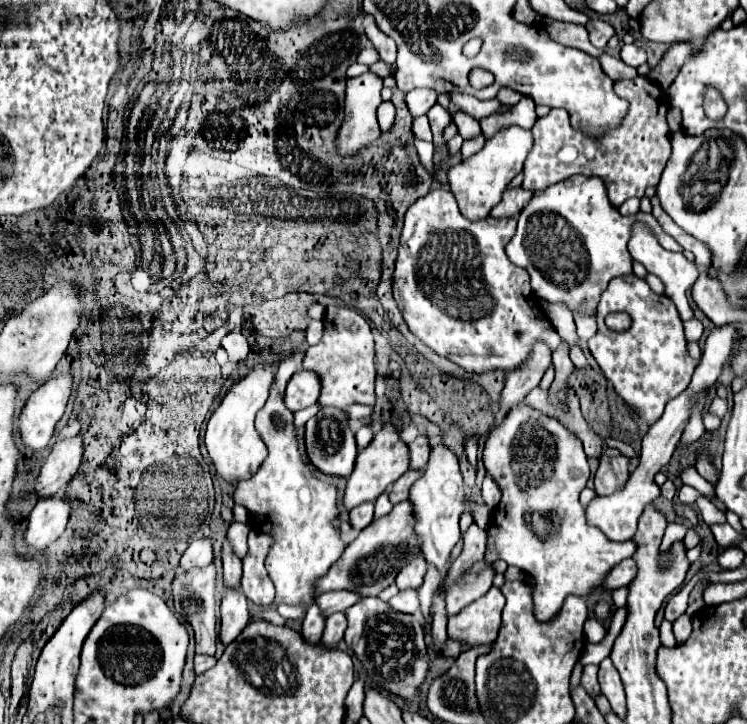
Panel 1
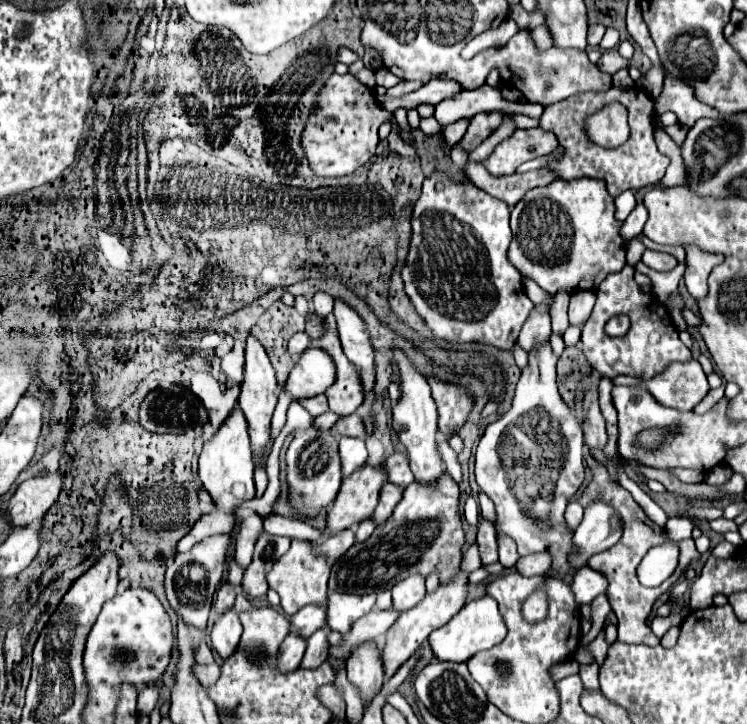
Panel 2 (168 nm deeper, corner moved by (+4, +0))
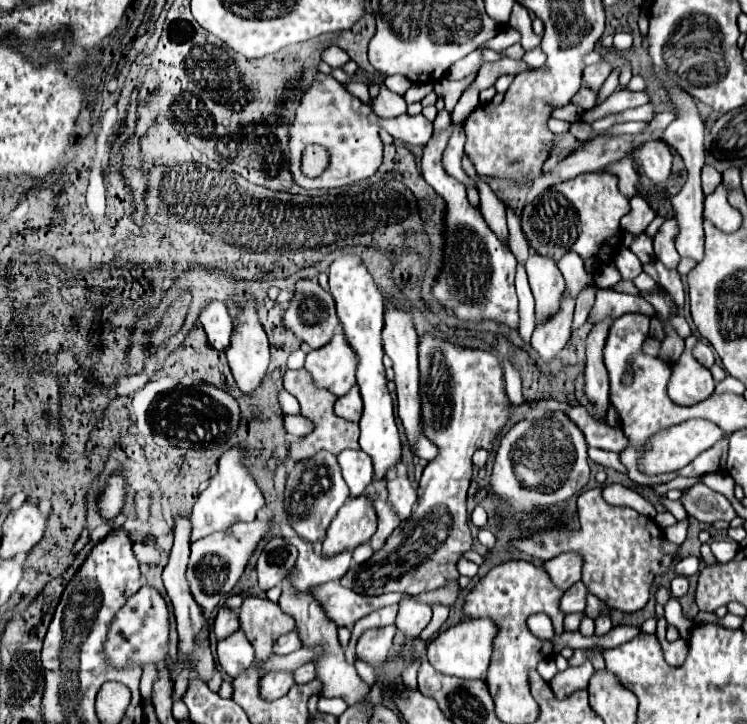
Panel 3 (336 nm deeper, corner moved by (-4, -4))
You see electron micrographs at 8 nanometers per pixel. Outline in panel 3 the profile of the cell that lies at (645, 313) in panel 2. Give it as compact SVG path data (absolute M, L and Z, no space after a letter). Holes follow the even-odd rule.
M625 246L619 250L619 254L615 258L615 266L621 272L621 280L635 280L643 272L639 258Z

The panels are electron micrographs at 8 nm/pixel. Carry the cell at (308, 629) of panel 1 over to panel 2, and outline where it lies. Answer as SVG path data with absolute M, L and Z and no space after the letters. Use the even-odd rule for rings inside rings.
M295 634L287 636L279 648L277 672L287 674L287 672L293 672L293 668L299 668L301 658L305 654L305 646L307 646L307 642L301 636L295 636Z

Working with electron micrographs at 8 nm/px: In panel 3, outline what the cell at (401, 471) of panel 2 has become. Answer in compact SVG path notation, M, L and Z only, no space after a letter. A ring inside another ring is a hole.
M397 474L387 480L387 490L389 490L389 502L393 504L395 512L399 514L401 520L409 518L411 506L417 500L417 492L409 480L407 474Z

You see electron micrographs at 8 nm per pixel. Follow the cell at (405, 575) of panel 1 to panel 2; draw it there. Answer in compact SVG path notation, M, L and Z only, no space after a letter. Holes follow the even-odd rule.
M409 576L401 582L397 582L391 588L391 594L393 594L393 610L397 610L399 614L407 612L415 604L419 604L419 600L423 600L425 580L421 576Z

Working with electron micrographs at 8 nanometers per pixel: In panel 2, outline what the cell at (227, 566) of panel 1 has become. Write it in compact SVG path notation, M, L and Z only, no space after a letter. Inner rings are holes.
M225 582L225 584L221 584L221 588L217 592L215 610L217 610L217 614L223 614L223 612L231 610L233 604L235 604L235 588L229 582Z

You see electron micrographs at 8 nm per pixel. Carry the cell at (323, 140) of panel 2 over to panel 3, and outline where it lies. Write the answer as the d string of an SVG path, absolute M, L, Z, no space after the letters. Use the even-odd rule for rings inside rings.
M317 74L313 86L303 94L301 106L297 108L297 116L291 124L289 162L295 182L307 190L321 190L321 188L341 188L345 184L353 184L373 176L381 166L383 158L383 142L379 136L381 130L387 130L393 138L415 146L425 146L427 140L433 136L433 124L427 122L423 114L381 118L369 104L363 104L359 98L355 98L333 76ZM311 144L319 144L329 152L329 166L315 178L309 178L301 172L301 152Z

